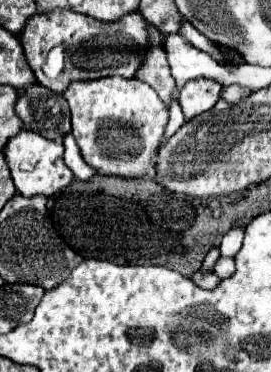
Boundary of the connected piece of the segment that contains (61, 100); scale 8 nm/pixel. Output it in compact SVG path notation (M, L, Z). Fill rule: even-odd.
M41 83L29 85L17 97L17 115L23 125L47 139L61 139L71 131L69 105L61 93L41 87Z

